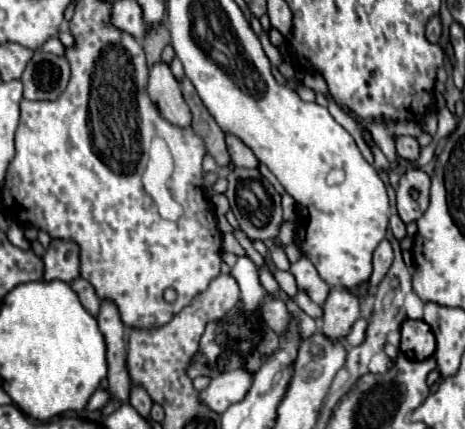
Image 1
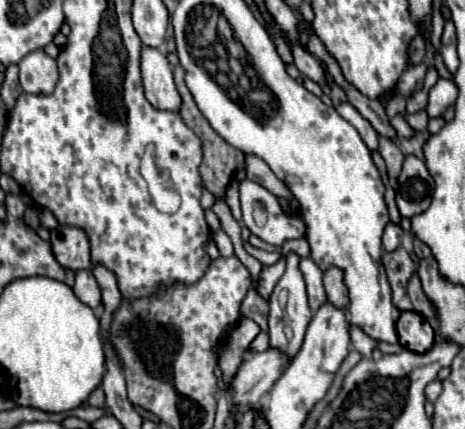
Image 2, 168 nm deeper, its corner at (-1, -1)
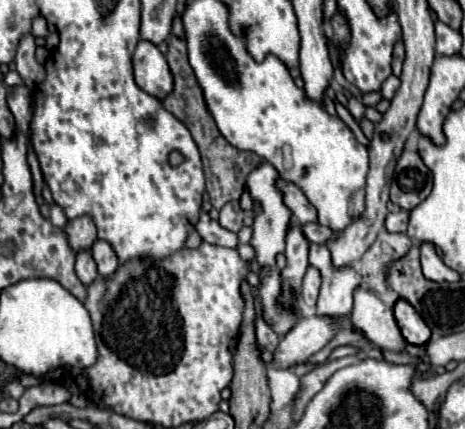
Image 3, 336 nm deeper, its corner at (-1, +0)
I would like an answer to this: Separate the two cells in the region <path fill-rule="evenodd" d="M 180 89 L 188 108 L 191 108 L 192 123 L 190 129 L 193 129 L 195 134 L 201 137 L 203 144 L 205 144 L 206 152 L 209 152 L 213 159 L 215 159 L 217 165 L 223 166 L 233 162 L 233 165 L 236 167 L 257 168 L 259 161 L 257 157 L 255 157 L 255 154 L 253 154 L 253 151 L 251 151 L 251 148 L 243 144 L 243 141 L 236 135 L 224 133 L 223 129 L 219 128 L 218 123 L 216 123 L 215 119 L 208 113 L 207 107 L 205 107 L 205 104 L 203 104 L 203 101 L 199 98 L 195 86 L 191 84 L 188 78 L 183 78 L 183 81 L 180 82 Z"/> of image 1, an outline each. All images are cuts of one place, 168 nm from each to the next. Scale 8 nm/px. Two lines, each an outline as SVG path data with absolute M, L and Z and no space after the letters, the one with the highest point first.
M188 78L180 82L180 89L188 108L191 108L192 123L190 129L201 137L205 144L206 152L215 159L218 166L228 165L230 157L227 152L225 133L219 128L218 123L208 113L207 107L196 93L195 86Z
M225 133L225 142L230 162L240 168L257 168L259 163L250 147L243 144L243 141L232 133Z

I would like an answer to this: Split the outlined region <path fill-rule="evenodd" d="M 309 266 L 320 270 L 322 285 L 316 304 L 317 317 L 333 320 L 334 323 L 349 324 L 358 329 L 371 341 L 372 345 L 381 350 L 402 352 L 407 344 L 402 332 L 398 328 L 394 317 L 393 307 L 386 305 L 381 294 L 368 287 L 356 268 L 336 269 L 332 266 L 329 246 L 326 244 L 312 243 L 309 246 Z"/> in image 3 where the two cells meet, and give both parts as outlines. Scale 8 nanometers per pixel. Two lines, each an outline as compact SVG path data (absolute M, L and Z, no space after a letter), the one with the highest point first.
M317 243L309 246L309 266L320 270L322 276L315 315L334 323L349 324L353 312L353 293L363 282L358 269L334 268L329 246Z
M361 283L353 293L353 312L350 326L358 329L381 350L402 352L407 344L398 328L393 307L386 305L381 294Z

